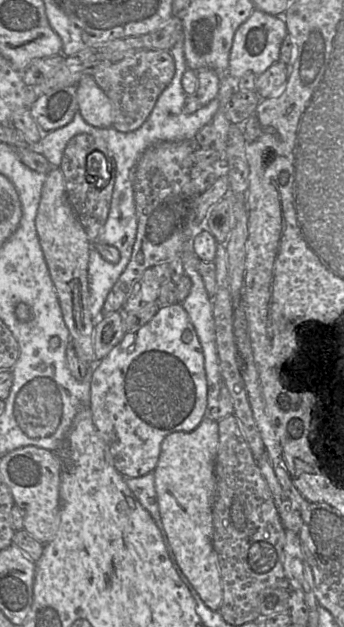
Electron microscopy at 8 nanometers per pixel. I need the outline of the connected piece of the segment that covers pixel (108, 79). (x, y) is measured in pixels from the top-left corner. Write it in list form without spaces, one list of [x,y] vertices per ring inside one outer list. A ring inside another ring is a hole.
[[[146,50],[106,67],[92,76],[113,105],[113,127],[120,132],[132,132],[148,119],[160,94],[175,75],[175,62],[168,50]]]

